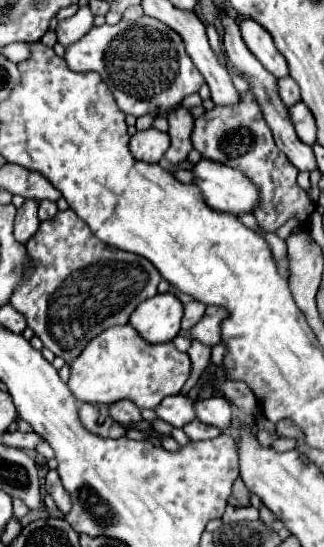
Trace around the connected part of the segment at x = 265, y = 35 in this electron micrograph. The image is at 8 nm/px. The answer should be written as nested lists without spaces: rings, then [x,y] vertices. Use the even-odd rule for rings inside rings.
[[[245,18],[241,24],[241,36],[245,46],[257,56],[257,60],[277,78],[283,78],[289,74],[287,70],[287,60],[283,58],[283,54],[275,48],[271,34],[257,22]]]

